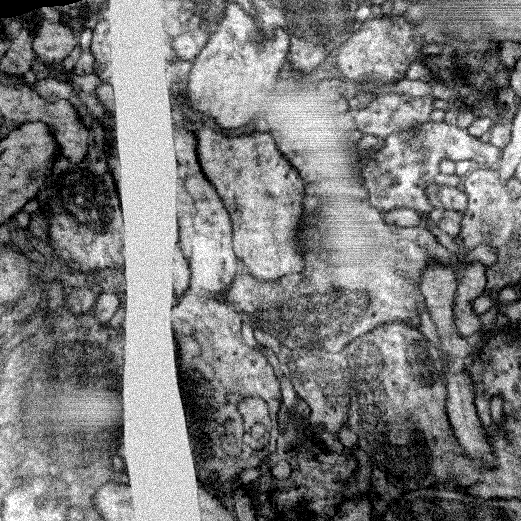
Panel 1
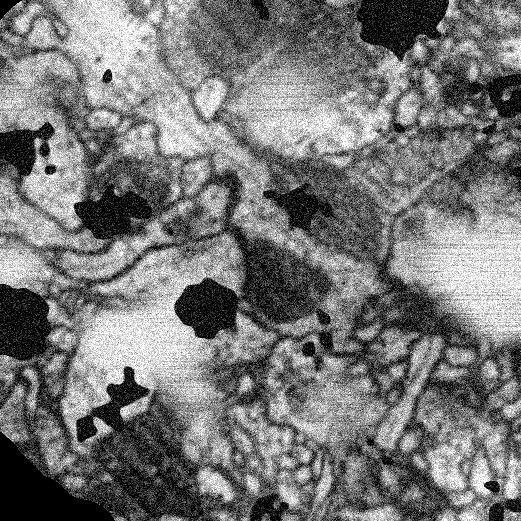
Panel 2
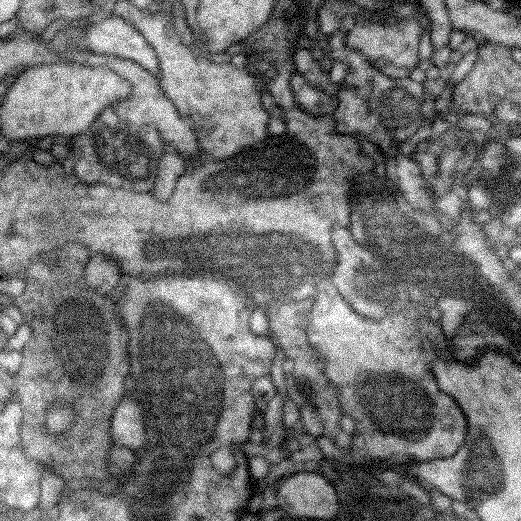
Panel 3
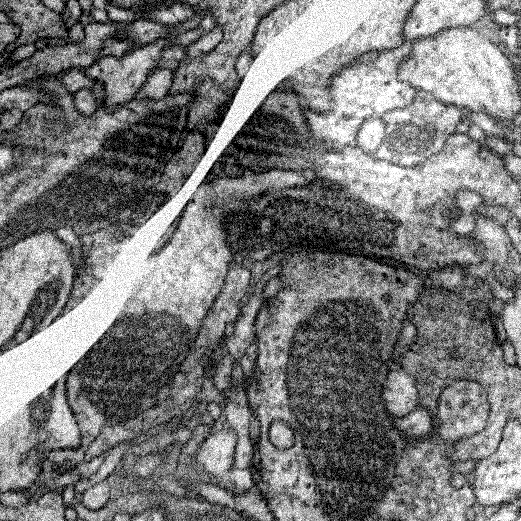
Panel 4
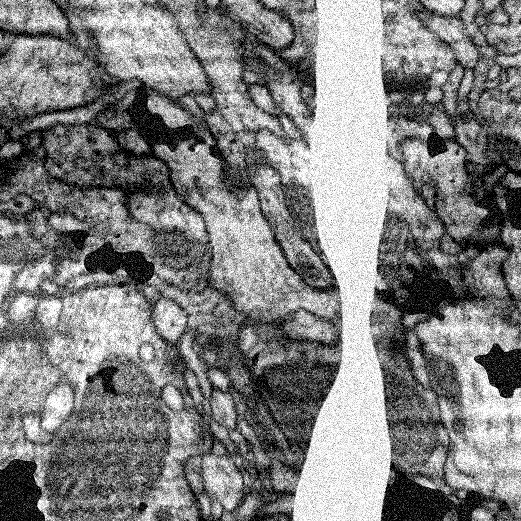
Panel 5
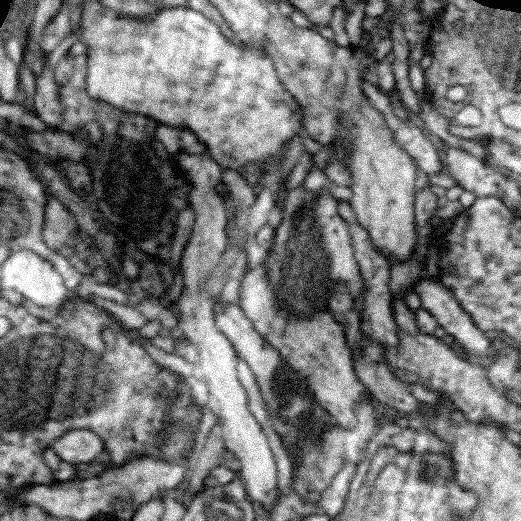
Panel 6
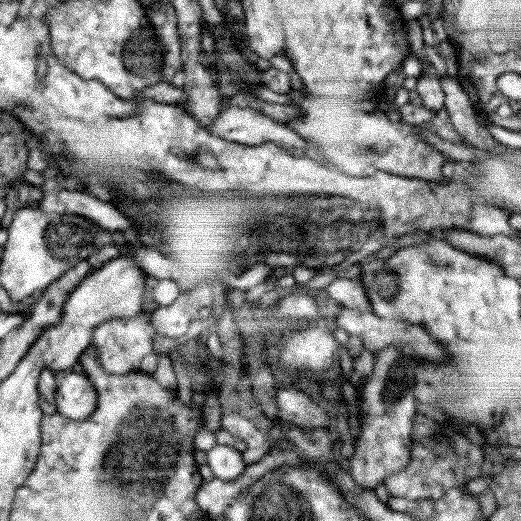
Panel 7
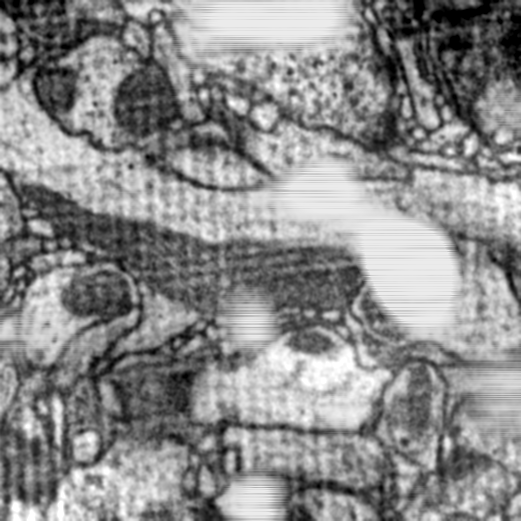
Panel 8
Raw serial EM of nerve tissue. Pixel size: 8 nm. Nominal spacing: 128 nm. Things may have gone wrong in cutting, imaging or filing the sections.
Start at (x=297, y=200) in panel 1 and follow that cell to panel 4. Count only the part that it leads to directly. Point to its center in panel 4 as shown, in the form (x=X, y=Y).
(x=375, y=20)

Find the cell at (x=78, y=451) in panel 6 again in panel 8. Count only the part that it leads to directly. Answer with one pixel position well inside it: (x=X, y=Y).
(x=86, y=447)

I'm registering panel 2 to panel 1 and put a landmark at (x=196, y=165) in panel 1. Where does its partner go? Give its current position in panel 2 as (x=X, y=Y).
(x=155, y=249)

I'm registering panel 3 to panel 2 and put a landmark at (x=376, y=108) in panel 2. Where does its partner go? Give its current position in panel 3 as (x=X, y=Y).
(x=247, y=369)

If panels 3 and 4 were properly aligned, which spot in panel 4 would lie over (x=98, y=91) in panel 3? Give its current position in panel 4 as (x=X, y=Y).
(x=439, y=73)

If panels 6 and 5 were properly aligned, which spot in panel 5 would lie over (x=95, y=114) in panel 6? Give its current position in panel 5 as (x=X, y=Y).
(x=441, y=457)

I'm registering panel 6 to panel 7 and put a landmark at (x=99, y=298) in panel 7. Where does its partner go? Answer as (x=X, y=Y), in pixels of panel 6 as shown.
(x=183, y=453)

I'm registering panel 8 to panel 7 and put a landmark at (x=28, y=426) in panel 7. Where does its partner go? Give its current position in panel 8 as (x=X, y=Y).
(x=53, y=490)

